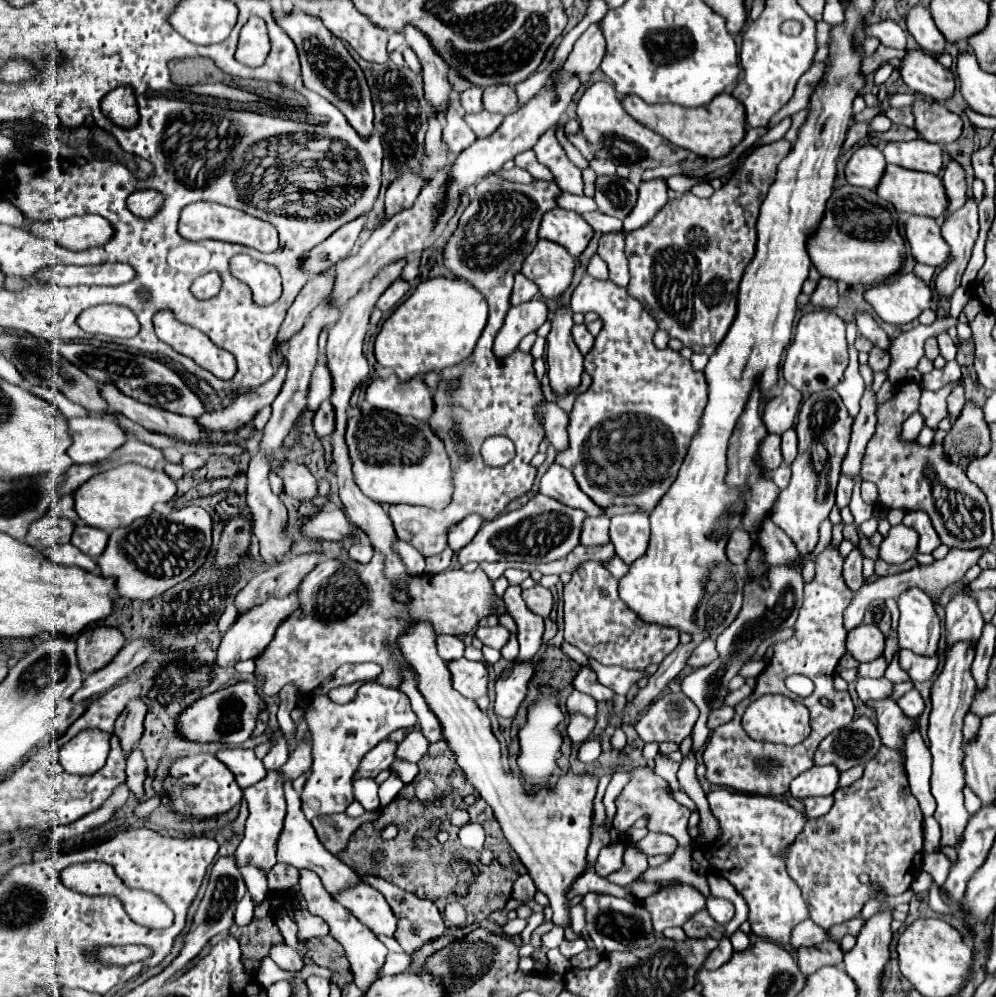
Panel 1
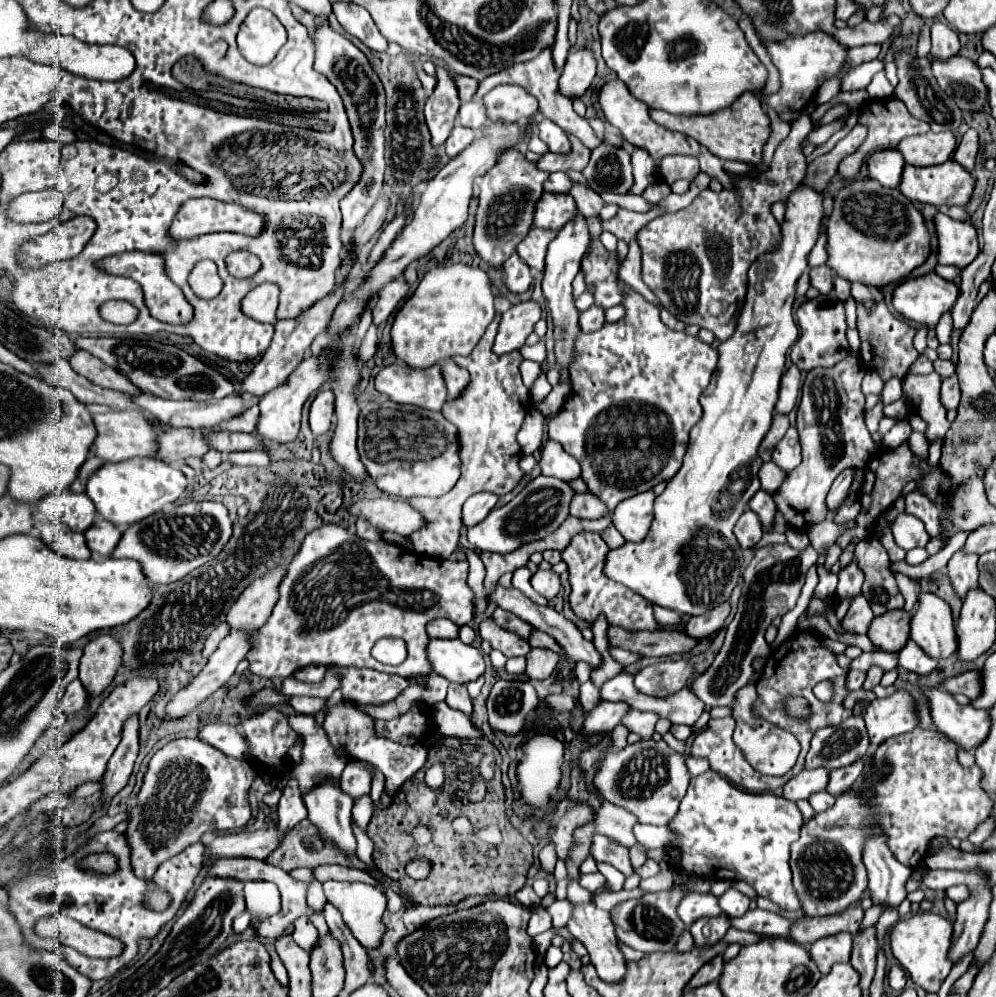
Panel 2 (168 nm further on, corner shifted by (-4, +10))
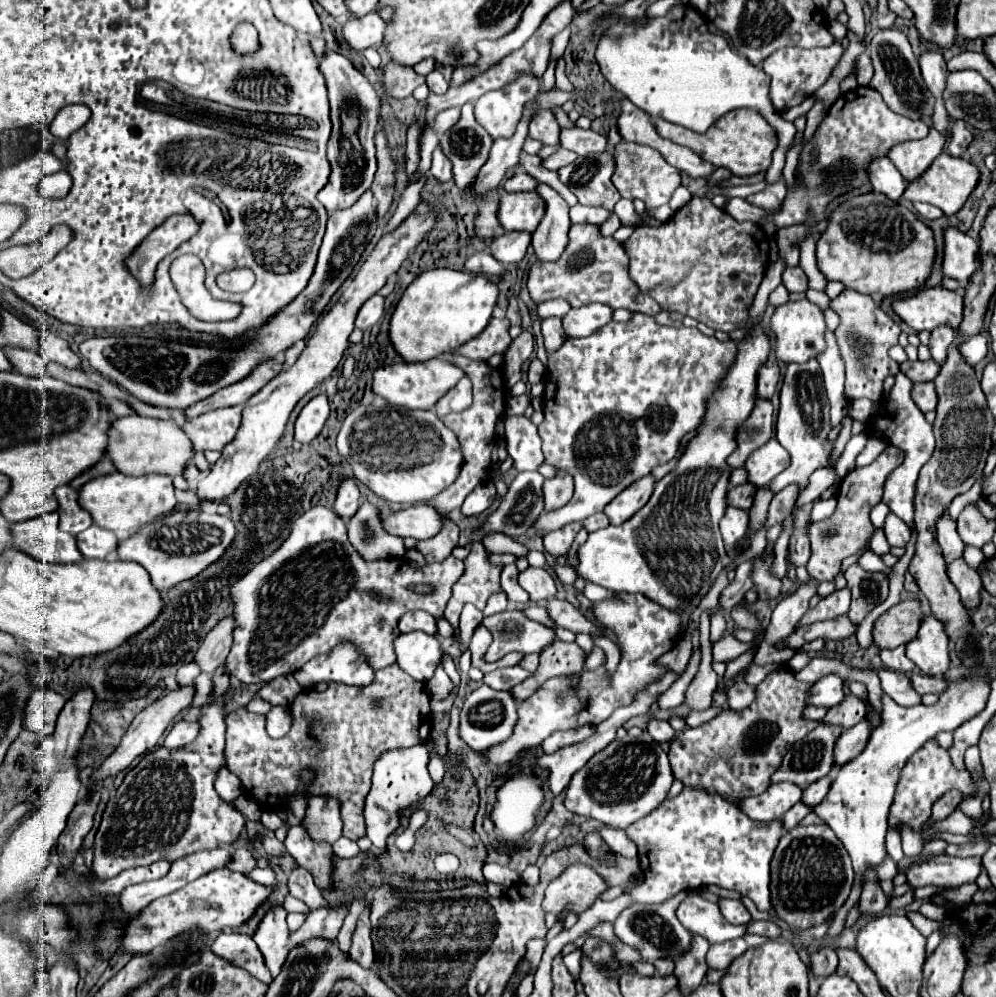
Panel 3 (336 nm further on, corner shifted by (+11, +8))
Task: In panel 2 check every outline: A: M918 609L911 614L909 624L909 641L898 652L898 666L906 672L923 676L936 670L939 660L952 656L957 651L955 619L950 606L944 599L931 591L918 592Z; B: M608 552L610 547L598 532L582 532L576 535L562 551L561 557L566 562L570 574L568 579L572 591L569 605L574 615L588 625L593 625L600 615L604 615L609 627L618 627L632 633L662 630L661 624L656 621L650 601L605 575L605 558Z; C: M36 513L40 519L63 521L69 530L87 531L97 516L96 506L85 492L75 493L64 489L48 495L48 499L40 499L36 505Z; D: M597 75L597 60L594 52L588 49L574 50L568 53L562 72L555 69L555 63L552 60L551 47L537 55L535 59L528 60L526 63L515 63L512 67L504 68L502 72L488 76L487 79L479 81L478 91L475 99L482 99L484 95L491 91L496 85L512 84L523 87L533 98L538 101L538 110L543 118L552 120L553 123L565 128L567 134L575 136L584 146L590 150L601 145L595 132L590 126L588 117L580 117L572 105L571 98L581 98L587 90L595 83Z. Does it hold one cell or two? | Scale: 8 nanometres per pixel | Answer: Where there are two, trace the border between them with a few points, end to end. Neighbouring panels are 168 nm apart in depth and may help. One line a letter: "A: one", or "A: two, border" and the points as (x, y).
A: two, border (909, 639), (926, 654), (938, 660)
B: one
C: one
D: two, border (560, 72), (557, 88), (562, 95), (570, 98)

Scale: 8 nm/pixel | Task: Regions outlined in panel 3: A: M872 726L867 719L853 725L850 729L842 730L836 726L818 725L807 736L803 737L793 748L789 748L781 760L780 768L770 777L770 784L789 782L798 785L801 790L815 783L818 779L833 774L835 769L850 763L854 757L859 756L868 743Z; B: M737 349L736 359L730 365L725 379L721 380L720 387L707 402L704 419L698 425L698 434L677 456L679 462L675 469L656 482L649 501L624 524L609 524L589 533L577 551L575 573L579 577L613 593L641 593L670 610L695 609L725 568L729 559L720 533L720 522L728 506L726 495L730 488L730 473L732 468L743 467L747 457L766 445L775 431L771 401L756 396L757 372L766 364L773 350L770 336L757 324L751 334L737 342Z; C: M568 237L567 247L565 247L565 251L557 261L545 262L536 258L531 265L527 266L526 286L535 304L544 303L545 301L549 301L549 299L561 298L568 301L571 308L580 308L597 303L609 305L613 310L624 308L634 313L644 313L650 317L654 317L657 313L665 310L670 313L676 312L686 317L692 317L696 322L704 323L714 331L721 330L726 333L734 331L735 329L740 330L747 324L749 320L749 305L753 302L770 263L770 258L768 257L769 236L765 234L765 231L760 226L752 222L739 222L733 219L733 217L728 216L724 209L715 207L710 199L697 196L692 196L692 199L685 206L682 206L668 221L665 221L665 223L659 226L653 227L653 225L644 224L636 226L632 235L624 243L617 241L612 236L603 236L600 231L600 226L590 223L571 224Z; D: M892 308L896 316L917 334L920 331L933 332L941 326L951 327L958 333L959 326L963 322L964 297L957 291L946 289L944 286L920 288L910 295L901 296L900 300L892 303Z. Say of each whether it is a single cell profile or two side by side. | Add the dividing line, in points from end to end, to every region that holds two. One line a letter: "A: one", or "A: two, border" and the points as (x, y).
A: two, border (842, 730), (833, 745), (832, 764), (835, 768)
B: two, border (755, 395), (752, 410), (735, 431), (736, 446), (725, 460), (731, 468)
C: two, border (624, 243), (623, 246), (629, 260), (627, 272), (630, 279), (662, 309)
D: one

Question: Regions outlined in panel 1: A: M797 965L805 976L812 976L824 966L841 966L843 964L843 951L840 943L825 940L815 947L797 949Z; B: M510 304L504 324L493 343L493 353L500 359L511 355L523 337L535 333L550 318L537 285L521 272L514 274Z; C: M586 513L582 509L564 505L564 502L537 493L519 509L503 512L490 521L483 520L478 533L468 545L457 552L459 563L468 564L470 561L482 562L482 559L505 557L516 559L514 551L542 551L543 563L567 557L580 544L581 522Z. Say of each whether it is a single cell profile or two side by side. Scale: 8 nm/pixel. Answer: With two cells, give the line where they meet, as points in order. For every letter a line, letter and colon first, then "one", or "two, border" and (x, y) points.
A: one
B: two, border (539, 297), (537, 296), (511, 306)
C: one

